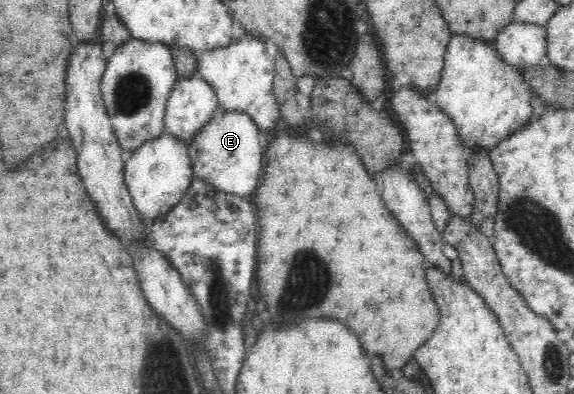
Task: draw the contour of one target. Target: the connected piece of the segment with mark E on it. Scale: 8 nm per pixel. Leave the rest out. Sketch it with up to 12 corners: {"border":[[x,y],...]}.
{"border":[[217,107],[188,147],[192,173],[251,198],[265,152],[248,114]]}

